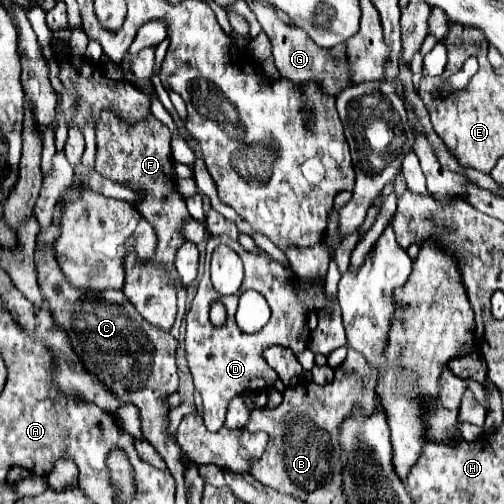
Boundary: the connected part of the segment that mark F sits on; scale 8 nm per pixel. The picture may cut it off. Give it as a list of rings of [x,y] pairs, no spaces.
[[[103,113],[103,119],[97,125],[97,165],[95,165],[97,173],[101,173],[105,179],[111,179],[113,183],[121,183],[123,187],[135,191],[141,195],[141,199],[135,203],[137,211],[141,213],[143,219],[147,219],[151,223],[151,227],[157,233],[157,251],[151,259],[147,261],[139,261],[131,251],[125,257],[125,285],[123,285],[123,293],[125,297],[135,305],[135,309],[141,313],[143,319],[147,319],[149,323],[161,327],[161,329],[171,329],[173,321],[175,321],[175,313],[177,313],[177,289],[181,287],[181,279],[179,273],[175,269],[175,253],[177,249],[187,241],[181,233],[183,225],[187,221],[191,221],[193,217],[187,211],[187,203],[183,199],[183,195],[177,189],[177,179],[173,177],[173,155],[171,155],[171,133],[169,129],[155,119],[153,115],[137,125],[129,125],[123,123],[115,117],[111,117],[111,113]]]

